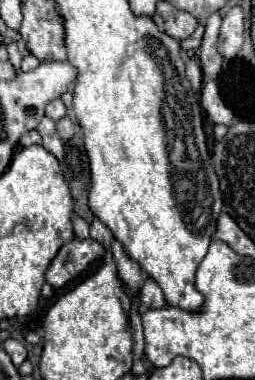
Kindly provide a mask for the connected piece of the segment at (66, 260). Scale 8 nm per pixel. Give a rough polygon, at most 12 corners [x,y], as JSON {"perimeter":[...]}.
{"perimeter":[[94,239],[64,243],[46,271],[60,289],[78,277],[104,245]]}

